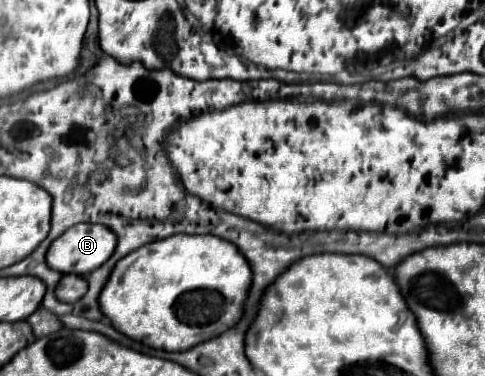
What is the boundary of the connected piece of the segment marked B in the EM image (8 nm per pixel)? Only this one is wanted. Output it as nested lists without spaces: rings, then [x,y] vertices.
[[[79,223],[75,227],[69,227],[61,237],[57,237],[49,251],[47,251],[47,265],[63,275],[75,273],[75,275],[87,275],[93,269],[101,267],[115,251],[117,237],[111,229],[103,225],[91,225],[91,223]]]

